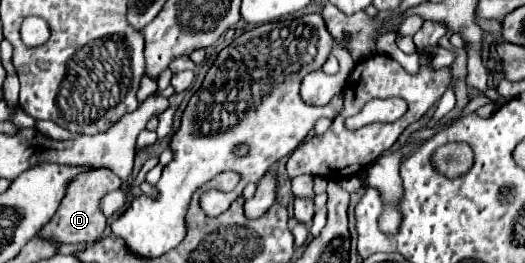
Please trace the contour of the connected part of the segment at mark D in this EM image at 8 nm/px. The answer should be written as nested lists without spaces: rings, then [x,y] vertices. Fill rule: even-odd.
[[[94,169],[90,173],[82,173],[68,185],[68,191],[66,191],[56,215],[48,221],[48,225],[44,225],[40,235],[58,239],[62,243],[80,243],[80,241],[92,243],[92,241],[100,239],[106,229],[106,217],[100,209],[100,201],[110,191],[116,191],[120,185],[122,185],[122,179],[116,177],[116,173],[112,173],[110,169]]]

